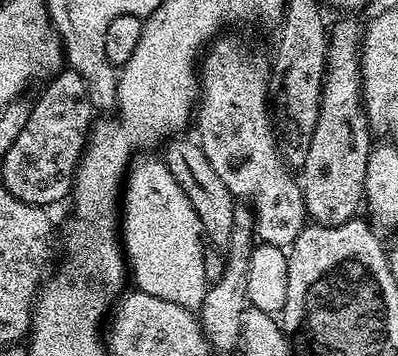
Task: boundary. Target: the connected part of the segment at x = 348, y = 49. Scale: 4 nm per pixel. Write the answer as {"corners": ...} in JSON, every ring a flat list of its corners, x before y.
{"corners":[[343,17,339,24,329,31,327,45,327,74,323,80,323,100,319,106,317,125,313,141,309,141,309,153,305,153,303,166,298,168,299,188,305,197,305,209,311,223,320,223,323,227,341,225,356,218,365,203,365,173,369,165,373,132,367,122,367,108,363,102,363,69,361,66,361,44,364,28,359,27,355,17]]}

